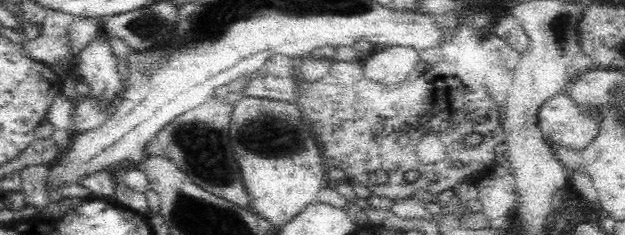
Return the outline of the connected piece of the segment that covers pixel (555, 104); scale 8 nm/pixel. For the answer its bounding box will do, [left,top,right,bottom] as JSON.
[537,93,600,150]

